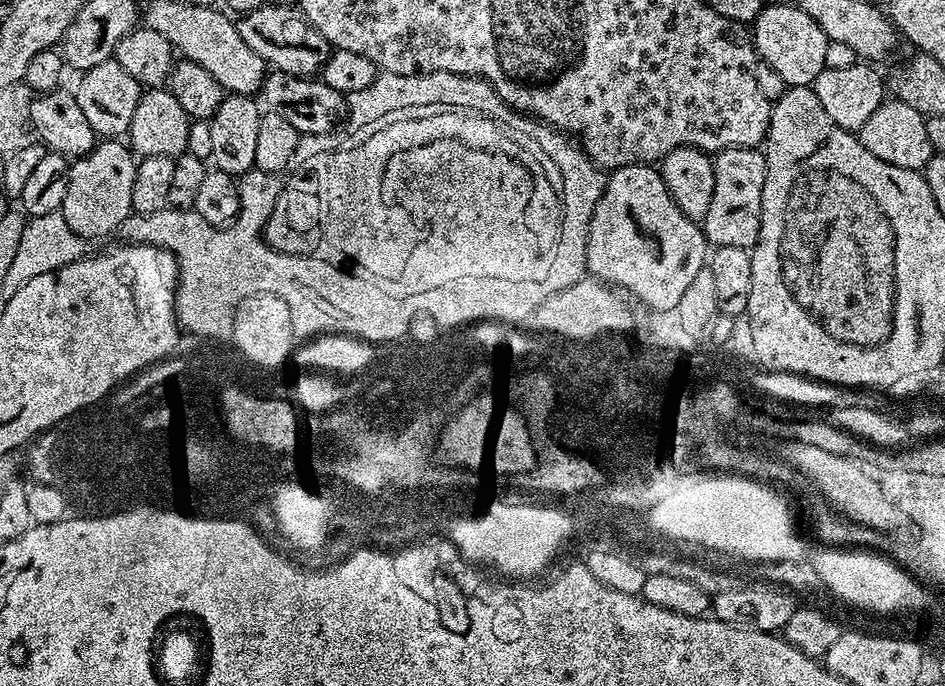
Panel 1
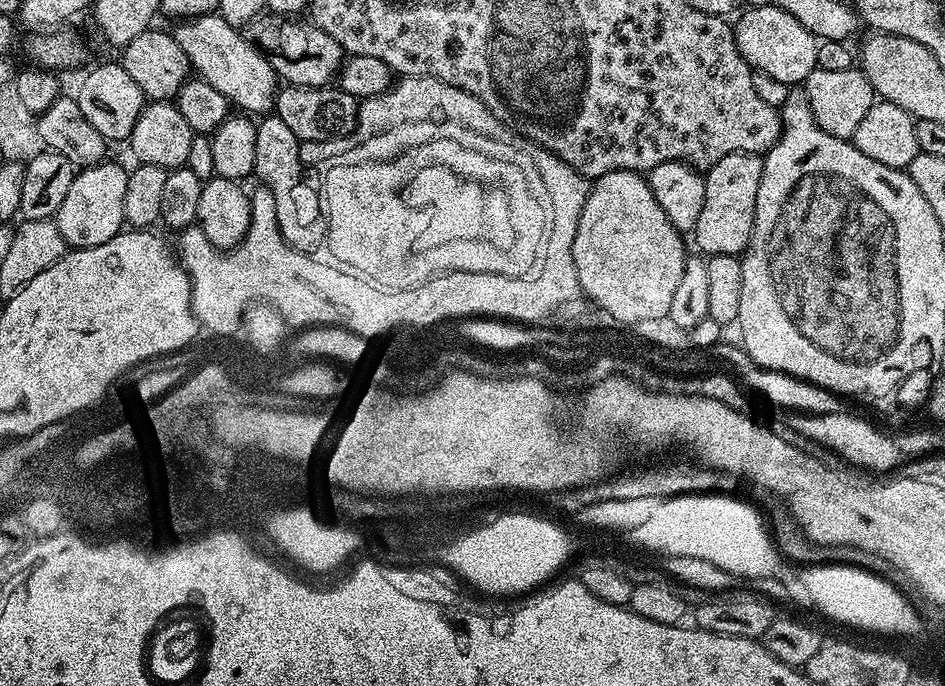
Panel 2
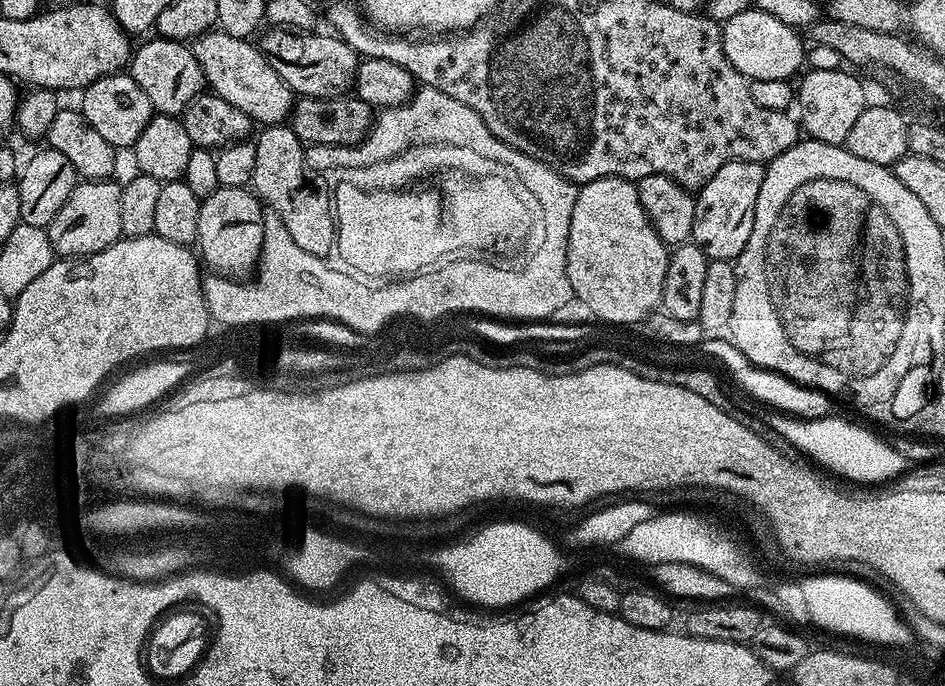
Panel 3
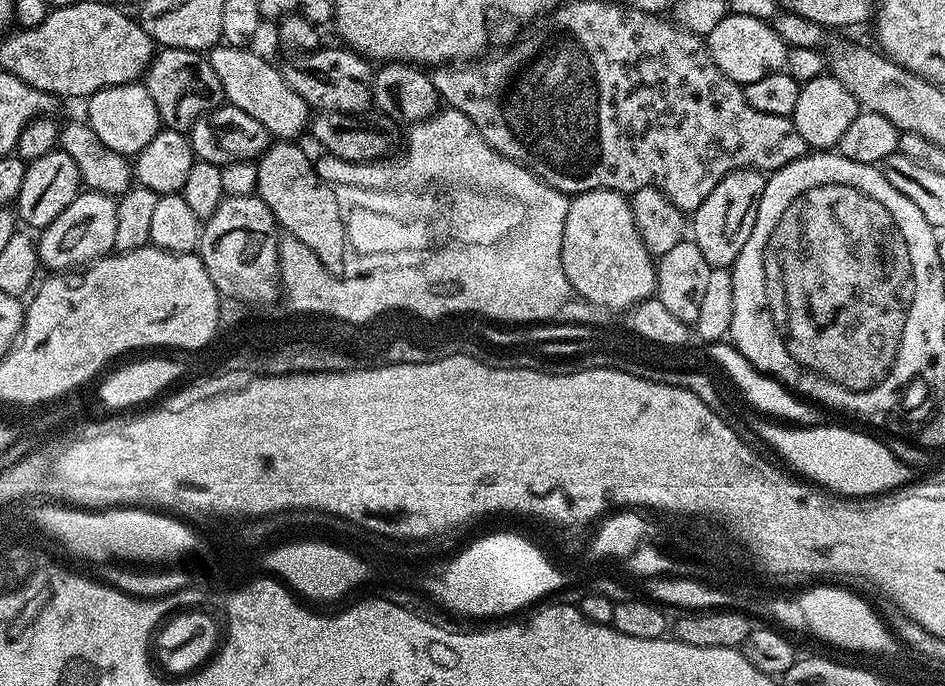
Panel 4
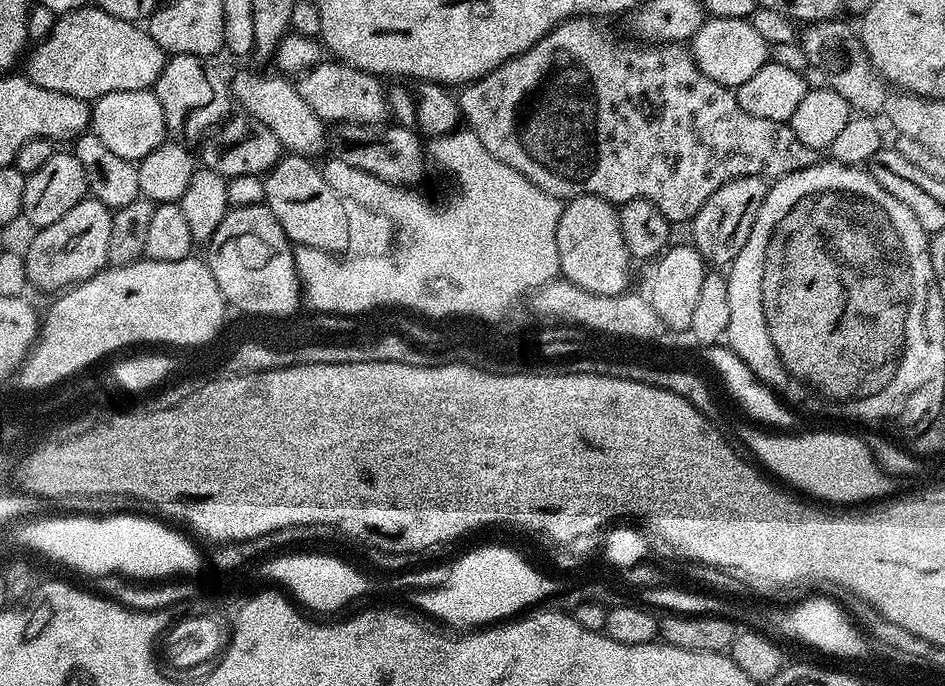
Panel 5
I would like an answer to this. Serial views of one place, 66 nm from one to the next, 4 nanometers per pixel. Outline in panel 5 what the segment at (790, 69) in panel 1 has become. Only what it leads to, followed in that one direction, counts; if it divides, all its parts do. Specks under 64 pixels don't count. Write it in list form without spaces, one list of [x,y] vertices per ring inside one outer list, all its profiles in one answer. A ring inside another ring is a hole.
[[[708,18],[704,25],[694,33],[690,41],[690,51],[698,70],[706,74],[706,78],[714,78],[722,86],[733,90],[740,88],[742,82],[747,82],[749,78],[754,78],[763,64],[769,63],[769,45],[754,30],[754,26],[748,20],[735,20],[734,18]]]

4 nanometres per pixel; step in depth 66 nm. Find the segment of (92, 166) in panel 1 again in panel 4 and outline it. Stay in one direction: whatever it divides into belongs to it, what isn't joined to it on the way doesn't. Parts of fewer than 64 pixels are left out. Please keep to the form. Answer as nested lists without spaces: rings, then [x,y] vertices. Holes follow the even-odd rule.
[[[81,191],[80,195],[74,198],[74,202],[70,202],[70,206],[66,206],[66,210],[62,210],[62,214],[58,214],[58,218],[54,218],[54,222],[50,222],[39,233],[38,236],[38,260],[41,265],[48,267],[49,273],[67,272],[69,270],[79,270],[87,265],[93,264],[95,260],[100,260],[109,255],[114,249],[114,233],[118,222],[118,210],[116,209],[117,201],[111,196],[102,194],[101,192]]]

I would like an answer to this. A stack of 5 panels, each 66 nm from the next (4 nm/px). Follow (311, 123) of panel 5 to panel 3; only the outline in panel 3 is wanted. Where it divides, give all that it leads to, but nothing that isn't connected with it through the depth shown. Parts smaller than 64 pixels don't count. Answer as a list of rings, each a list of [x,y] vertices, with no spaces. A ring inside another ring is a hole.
[[[213,30],[197,36],[190,47],[194,58],[198,58],[198,66],[202,66],[207,87],[230,102],[230,106],[238,106],[238,110],[242,110],[242,114],[249,116],[257,125],[282,124],[291,117],[294,103],[292,89],[251,39],[239,40]]]

